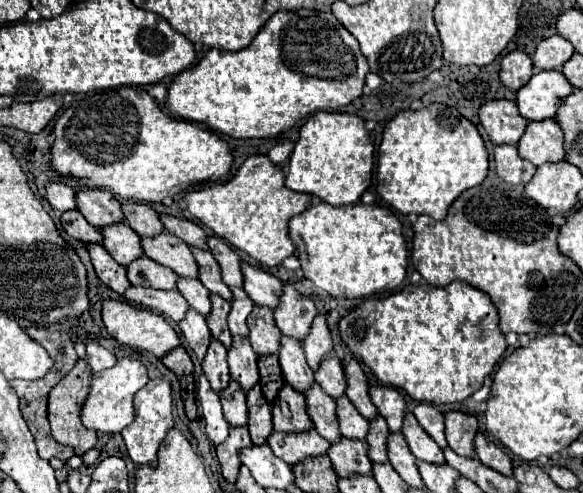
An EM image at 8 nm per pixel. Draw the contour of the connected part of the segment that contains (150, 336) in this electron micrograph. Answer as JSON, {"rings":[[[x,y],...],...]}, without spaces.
{"rings":[[[104,300],[102,302],[102,322],[112,338],[116,338],[120,344],[128,344],[132,348],[142,348],[152,352],[156,358],[162,358],[168,350],[180,346],[180,338],[174,332],[174,328],[164,320],[164,316],[138,308],[128,304],[126,300]]]}

